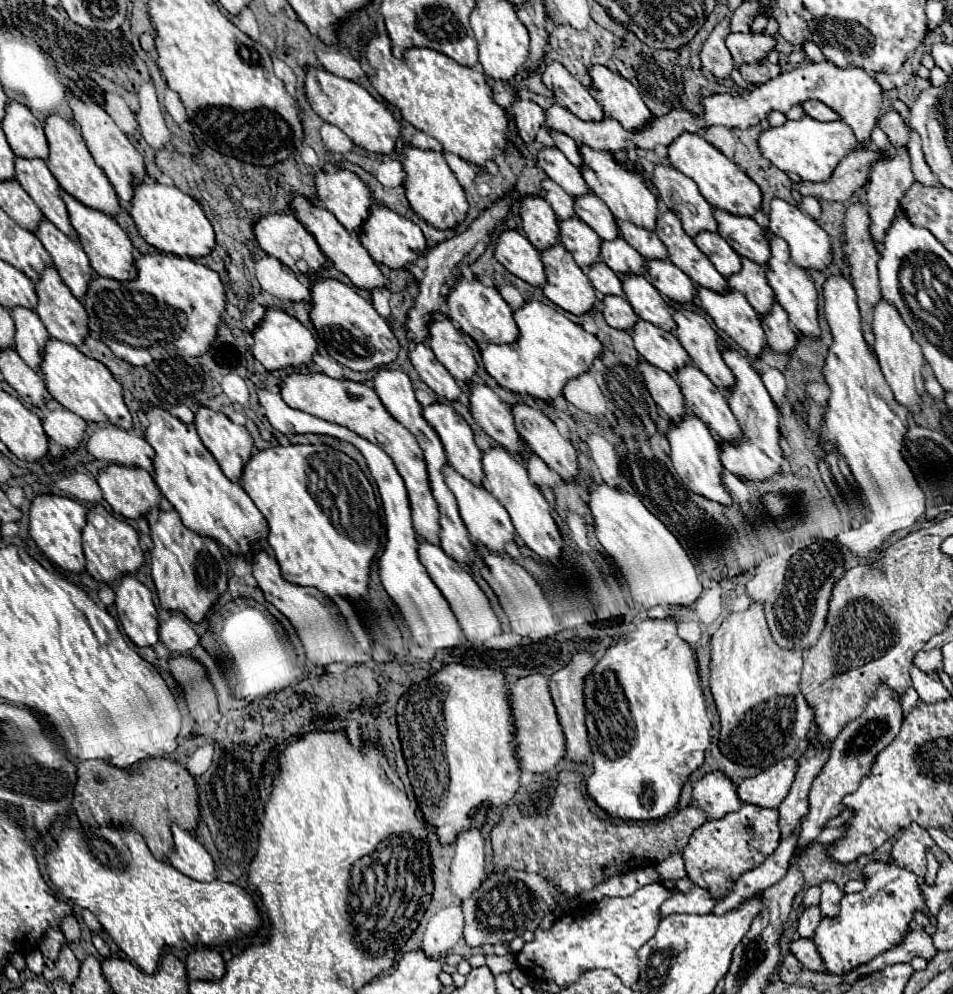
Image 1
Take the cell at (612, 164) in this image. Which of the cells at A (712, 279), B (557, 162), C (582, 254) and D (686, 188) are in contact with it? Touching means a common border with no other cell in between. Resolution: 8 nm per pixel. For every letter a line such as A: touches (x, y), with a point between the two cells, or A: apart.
A: touches (655, 219)
B: touches (583, 179)
C: apart
D: touches (658, 197)

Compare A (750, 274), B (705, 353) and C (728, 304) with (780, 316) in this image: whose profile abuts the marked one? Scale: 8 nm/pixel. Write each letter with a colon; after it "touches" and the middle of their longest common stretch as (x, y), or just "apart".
A: touches (768, 310)
B: apart
C: touches (762, 329)

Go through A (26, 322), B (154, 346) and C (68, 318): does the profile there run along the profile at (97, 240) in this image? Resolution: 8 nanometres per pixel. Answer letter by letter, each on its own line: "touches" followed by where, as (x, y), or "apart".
A: apart
B: touches (121, 280)
C: apart

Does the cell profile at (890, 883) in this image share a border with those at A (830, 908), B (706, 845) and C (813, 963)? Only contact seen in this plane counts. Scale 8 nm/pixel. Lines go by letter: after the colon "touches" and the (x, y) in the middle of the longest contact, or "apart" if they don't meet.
A: touches (838, 909)
B: apart
C: touches (818, 953)

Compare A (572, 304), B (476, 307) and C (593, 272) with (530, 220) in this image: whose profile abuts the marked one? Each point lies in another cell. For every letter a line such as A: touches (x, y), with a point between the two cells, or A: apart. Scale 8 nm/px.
A: touches (549, 246)
B: apart
C: apart

